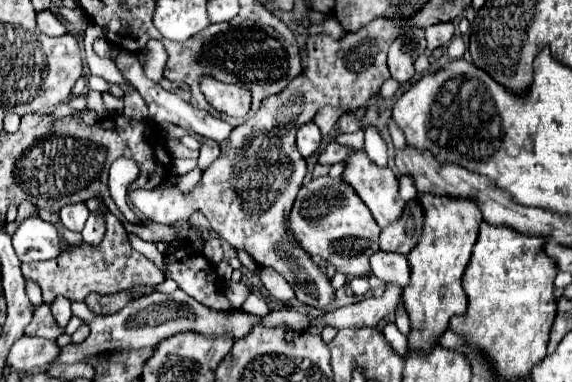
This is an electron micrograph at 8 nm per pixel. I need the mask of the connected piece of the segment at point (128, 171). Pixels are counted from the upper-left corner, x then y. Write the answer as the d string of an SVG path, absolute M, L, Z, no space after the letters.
M116 159L110 167L110 179L108 179L108 187L110 187L110 195L114 199L114 203L120 207L120 211L124 213L126 221L130 223L138 223L136 215L126 207L126 189L128 185L138 177L138 165L132 159Z

